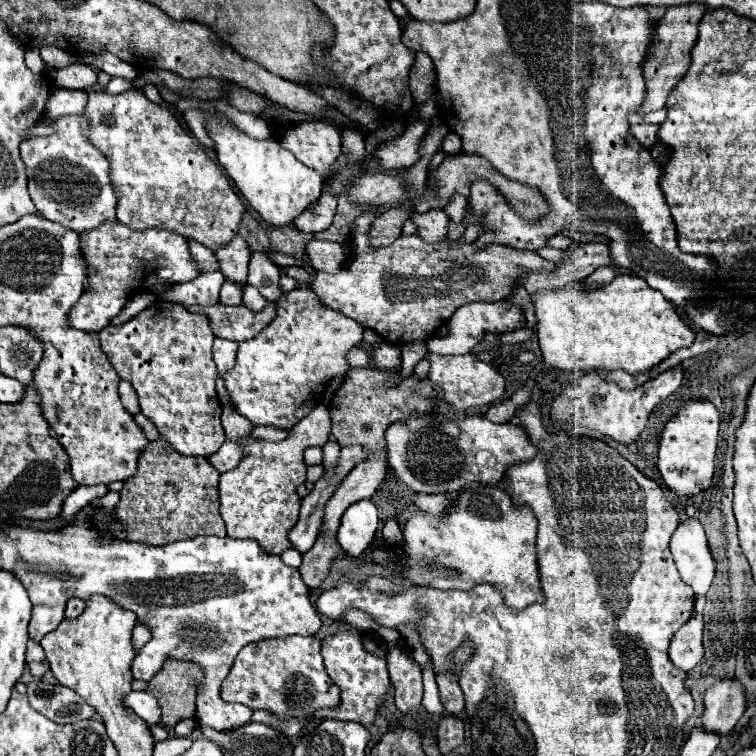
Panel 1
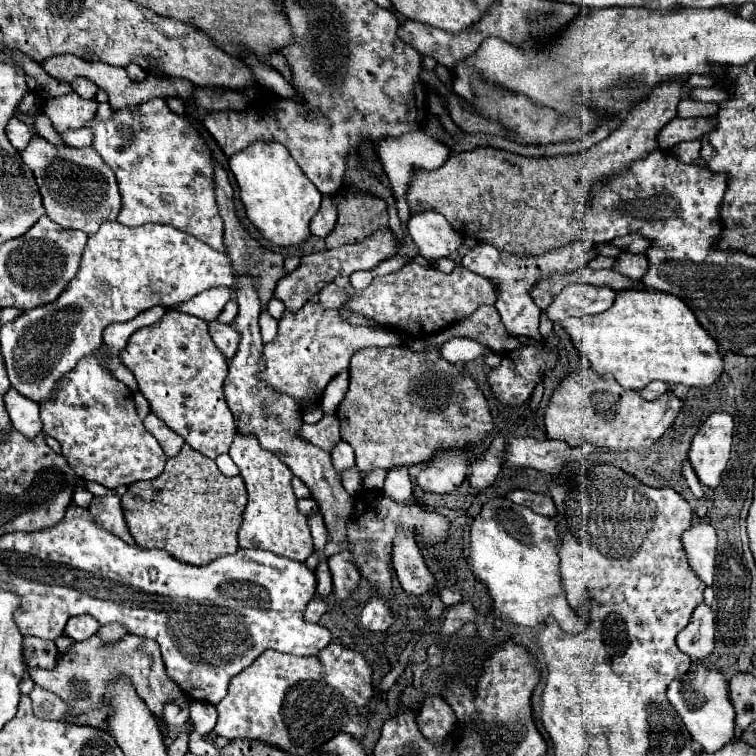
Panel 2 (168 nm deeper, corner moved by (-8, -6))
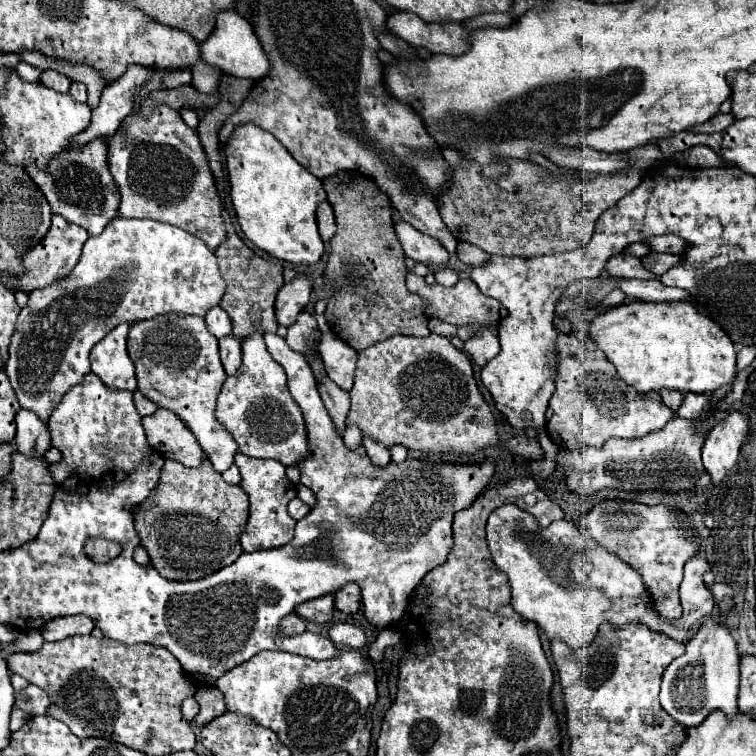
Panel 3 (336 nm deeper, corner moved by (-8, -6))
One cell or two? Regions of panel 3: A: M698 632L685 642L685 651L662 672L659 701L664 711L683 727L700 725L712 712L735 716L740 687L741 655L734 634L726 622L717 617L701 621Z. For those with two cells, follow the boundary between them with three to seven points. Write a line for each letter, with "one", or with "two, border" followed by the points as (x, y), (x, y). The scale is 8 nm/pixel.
A: one

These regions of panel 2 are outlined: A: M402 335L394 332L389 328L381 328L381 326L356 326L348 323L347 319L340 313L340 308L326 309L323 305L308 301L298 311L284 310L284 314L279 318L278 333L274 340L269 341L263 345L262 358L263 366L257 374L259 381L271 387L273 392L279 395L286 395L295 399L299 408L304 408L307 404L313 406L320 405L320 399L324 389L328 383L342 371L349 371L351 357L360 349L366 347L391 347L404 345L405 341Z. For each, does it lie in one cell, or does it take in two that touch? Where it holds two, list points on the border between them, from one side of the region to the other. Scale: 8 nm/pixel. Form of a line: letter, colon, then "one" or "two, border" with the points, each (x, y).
A: one

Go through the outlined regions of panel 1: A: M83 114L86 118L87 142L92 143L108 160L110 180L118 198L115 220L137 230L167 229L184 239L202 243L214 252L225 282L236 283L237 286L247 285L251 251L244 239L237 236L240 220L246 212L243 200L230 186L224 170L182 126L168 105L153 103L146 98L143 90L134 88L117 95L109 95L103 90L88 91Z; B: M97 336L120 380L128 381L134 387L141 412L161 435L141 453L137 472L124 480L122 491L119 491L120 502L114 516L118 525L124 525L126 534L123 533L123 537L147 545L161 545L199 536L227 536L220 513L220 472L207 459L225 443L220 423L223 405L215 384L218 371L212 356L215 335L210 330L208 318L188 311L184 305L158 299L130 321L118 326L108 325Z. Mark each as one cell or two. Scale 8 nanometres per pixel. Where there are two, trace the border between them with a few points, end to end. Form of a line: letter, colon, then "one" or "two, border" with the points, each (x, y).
A: two, border (237, 236), (234, 236), (214, 252)
B: two, border (161, 438), (182, 454), (192, 454), (206, 458)

